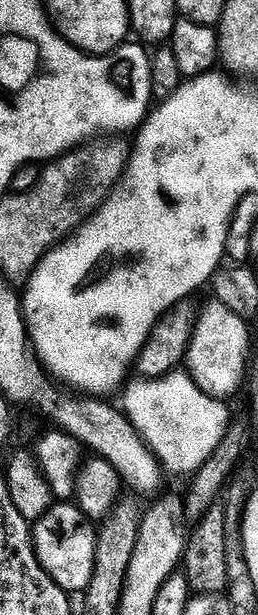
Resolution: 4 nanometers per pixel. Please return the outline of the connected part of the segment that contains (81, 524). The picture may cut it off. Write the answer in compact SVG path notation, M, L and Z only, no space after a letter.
M57 502L32 525L32 542L35 555L42 568L63 591L68 594L84 593L93 576L96 564L96 540L94 523L71 502Z

